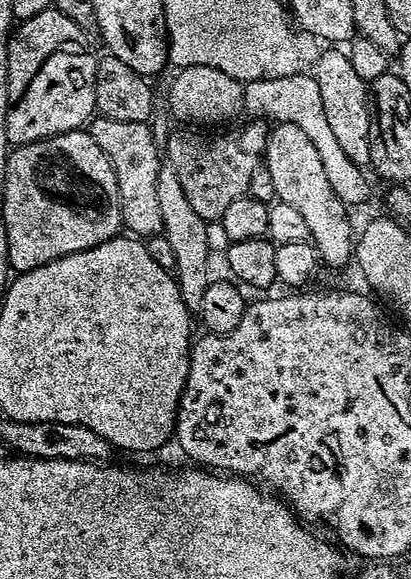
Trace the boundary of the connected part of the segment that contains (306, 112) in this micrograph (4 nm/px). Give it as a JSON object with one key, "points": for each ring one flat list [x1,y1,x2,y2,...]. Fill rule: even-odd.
{"points":[[309,72,296,75,284,75,280,79,256,79,245,82,243,103,245,112,254,119,271,117,271,122,296,123,312,143,316,143,316,151,324,162,324,171,328,174,328,183,332,183,332,191,340,195,340,199,348,207,354,207,370,197,370,181,365,177,363,166,352,163,344,147,340,147,335,132,324,115,324,103,320,100,320,83]]}

